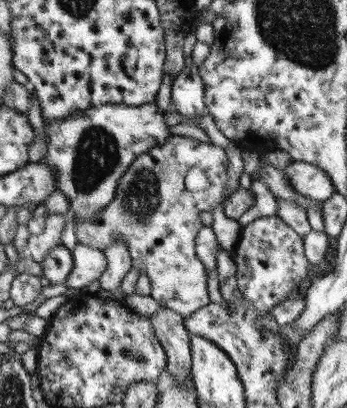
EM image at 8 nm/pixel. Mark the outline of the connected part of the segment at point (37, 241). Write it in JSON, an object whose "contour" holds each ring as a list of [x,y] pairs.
{"contour":[[[48,215],[41,234],[30,234],[25,242],[26,255],[35,262],[41,262],[45,255],[55,246],[61,244],[63,230],[63,215]]]}

